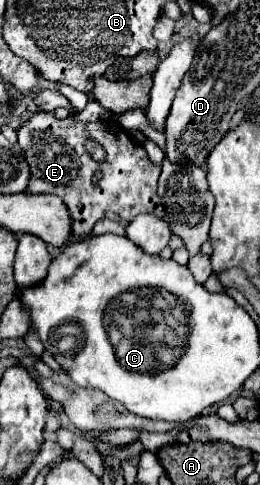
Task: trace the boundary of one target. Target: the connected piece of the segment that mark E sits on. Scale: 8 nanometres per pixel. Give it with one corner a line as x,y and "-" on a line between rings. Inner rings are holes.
38,112
18,128
18,144
32,170
28,192
60,196
72,214
72,232
76,238
86,238
92,226
108,214
126,222
132,222
138,214
164,216
164,204
156,192
160,166
152,164
146,150
112,120
86,124
70,116
58,120
52,112
-
88,140
98,142
106,150
104,162
96,162
88,154
84,148
-
98,168
100,180
94,182

